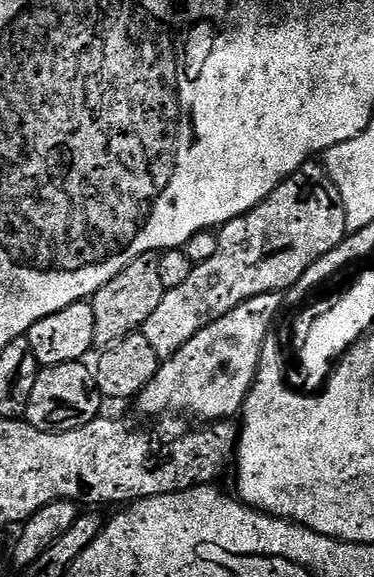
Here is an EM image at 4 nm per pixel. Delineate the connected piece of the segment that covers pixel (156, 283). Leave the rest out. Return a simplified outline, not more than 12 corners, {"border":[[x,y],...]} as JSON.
{"border":[[156,253],[134,259],[90,299],[107,347],[143,330],[164,298]]}

